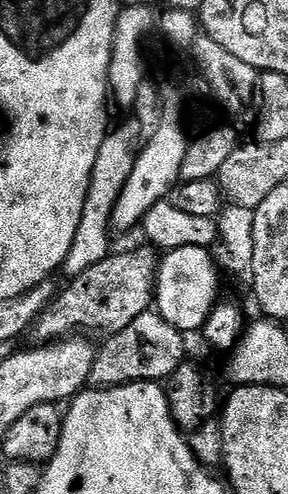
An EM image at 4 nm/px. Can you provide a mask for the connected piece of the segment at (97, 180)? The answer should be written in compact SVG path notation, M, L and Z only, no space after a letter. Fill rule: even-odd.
M134 118L122 126L109 131L105 138L102 149L98 152L98 159L94 164L94 174L91 175L90 190L83 206L83 216L79 222L78 233L74 236L74 245L70 248L70 254L64 263L62 272L67 279L80 277L85 270L88 270L95 263L100 262L110 255L110 234L112 234L111 220L113 208L121 190L125 188L133 166L136 164L136 157L143 139L141 124Z

